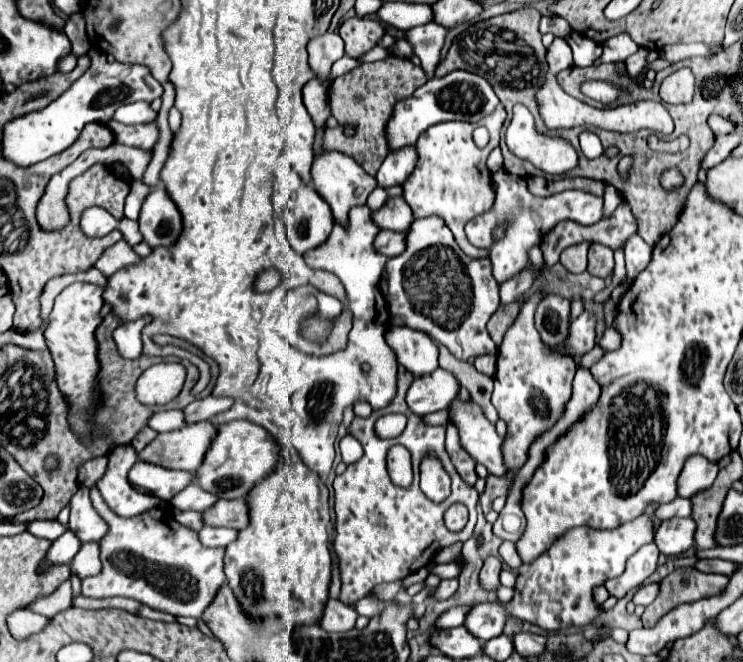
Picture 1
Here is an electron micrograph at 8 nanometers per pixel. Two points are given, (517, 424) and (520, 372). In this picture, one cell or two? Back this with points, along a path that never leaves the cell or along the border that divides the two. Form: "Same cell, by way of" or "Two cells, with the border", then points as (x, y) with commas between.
Same cell, by way of (513, 378)

